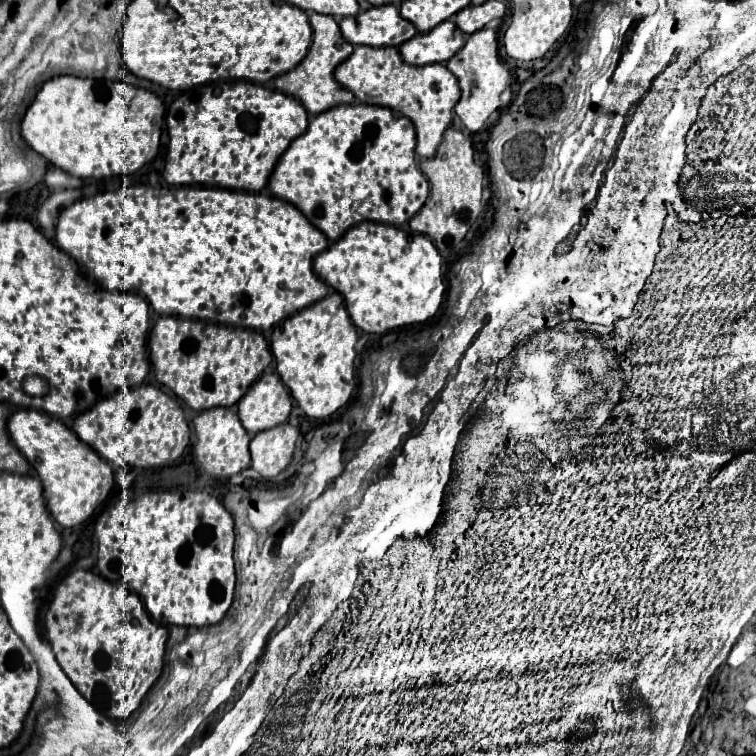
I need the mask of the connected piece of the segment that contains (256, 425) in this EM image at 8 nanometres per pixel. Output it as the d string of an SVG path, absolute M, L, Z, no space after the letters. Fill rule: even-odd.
M262 374L238 402L238 416L250 434L284 424L292 410L290 390L282 384L278 374Z

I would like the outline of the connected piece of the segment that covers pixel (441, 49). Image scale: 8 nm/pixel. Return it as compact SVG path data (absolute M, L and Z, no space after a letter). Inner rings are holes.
M446 20L440 24L440 28L434 28L428 36L416 34L412 40L404 42L400 46L400 54L408 64L424 66L434 62L448 62L462 46L466 38L456 28L452 20Z

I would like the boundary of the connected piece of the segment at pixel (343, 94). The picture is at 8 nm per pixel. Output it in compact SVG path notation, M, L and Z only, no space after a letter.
M312 14L310 24L314 30L314 38L312 38L312 46L310 46L306 58L290 72L278 76L274 80L274 86L276 86L276 90L300 100L300 104L304 104L304 108L316 116L316 114L322 114L322 112L334 108L336 104L352 104L354 102L354 94L350 90L342 88L334 80L336 66L342 64L352 54L354 46L342 38L336 18L324 16L324 14Z

